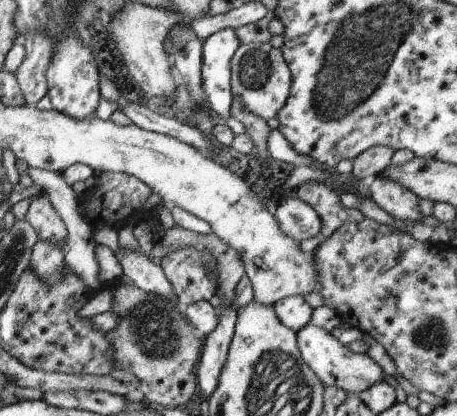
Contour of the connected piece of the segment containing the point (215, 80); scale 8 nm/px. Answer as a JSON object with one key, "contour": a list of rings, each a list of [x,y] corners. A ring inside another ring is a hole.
{"contour":[[[222,28],[201,41],[201,86],[210,109],[220,117],[229,117],[231,102],[230,59],[240,47],[235,29]]]}

